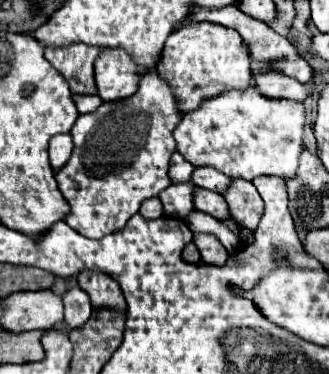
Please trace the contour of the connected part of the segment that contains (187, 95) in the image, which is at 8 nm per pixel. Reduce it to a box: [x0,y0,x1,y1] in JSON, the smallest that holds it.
[156,21,252,113]

